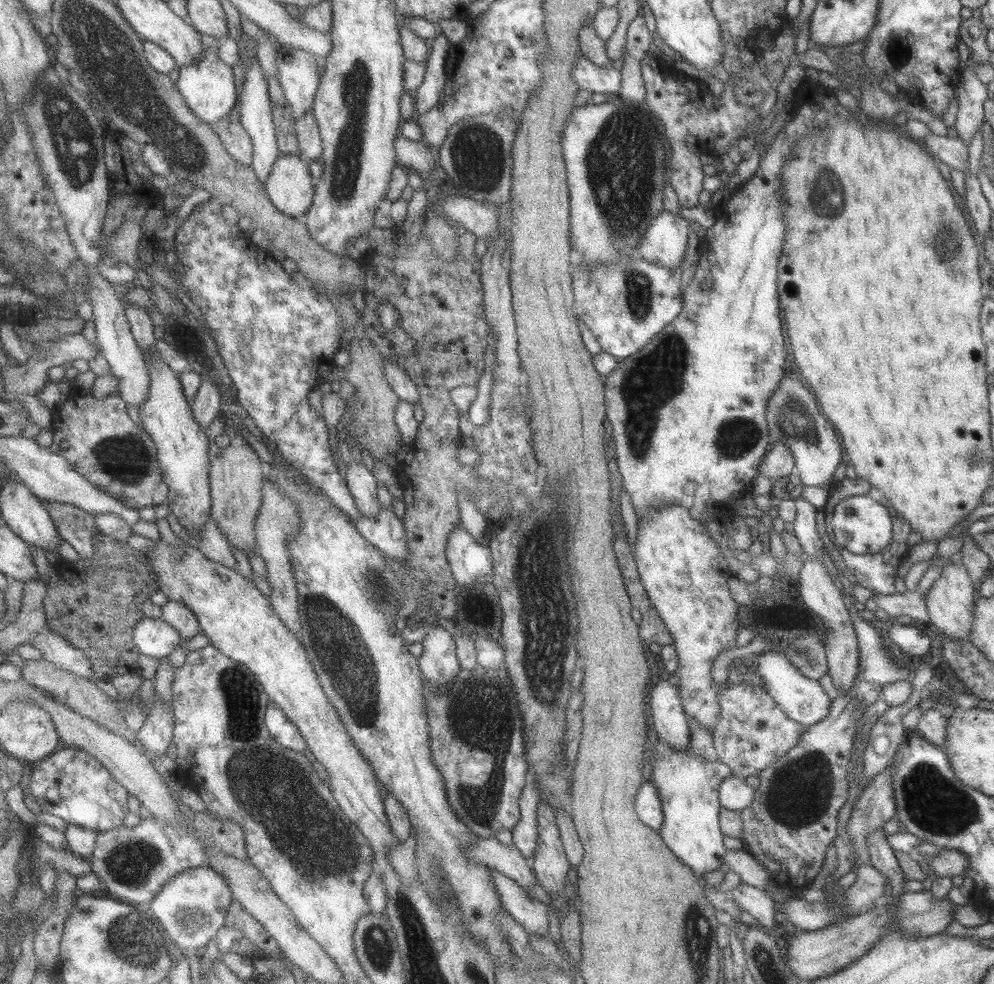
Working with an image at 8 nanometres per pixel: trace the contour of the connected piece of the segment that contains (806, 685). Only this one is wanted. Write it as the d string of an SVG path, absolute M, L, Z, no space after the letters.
M767 651L756 658L756 672L761 676L761 683L767 694L777 703L777 706L783 710L783 713L794 722L797 722L803 728L815 725L823 721L829 713L830 701L823 688L817 680L803 676L793 666L782 651Z

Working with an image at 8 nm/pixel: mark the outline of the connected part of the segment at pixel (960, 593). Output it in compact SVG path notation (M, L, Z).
M958 559L943 566L939 577L933 581L930 589L927 591L925 606L931 624L933 624L939 632L947 634L947 639L959 641L969 640L972 626L974 626L973 585L969 580L969 575L967 574L965 567Z

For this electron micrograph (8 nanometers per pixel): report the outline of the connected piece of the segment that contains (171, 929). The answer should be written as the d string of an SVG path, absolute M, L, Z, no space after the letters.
M208 866L191 868L173 877L167 886L149 903L146 910L161 922L166 936L183 952L183 956L195 962L195 954L207 942L217 936L226 925L227 913L235 900L228 882Z

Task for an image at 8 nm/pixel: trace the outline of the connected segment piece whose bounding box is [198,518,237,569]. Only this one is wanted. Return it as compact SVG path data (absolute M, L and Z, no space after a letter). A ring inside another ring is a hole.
M211 518L201 530L198 547L210 558L225 566L237 568L235 552L229 546L229 539L221 532L219 525Z

